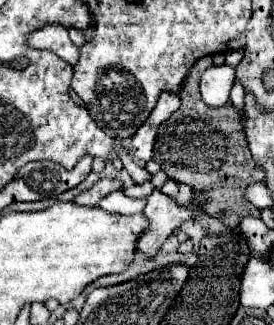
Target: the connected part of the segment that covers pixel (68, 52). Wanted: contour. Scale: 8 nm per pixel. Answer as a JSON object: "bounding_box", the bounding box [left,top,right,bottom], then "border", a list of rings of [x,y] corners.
{"bounding_box":[26,24,78,64],"border":[[[44,24],[44,28],[30,32],[26,44],[34,50],[52,50],[68,64],[76,64],[78,48],[68,38],[68,30],[62,24]]]}

